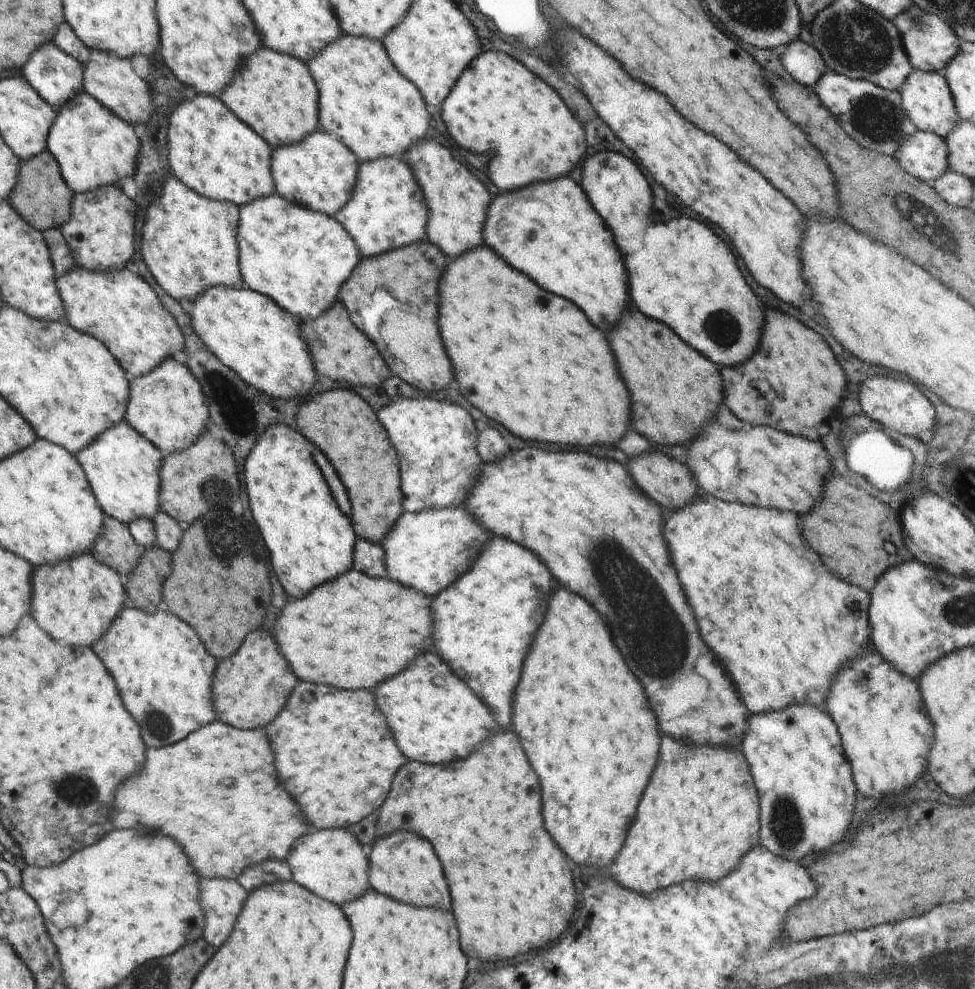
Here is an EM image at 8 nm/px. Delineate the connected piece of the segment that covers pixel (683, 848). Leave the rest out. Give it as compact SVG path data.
M664 736L664 756L662 756L662 748L660 748L660 762L652 774L652 782L648 784L644 798L640 800L638 812L636 812L636 820L628 830L628 836L625 838L622 848L619 850L619 855L616 860L608 866L608 873L613 876L613 879L621 884L625 889L636 891L641 895L650 895L654 890L665 889L672 885L682 885L686 881L693 880L698 883L698 880L703 880L704 883L719 881L725 875L730 874L739 864L741 858L754 847L759 844L759 794L751 775L751 770L742 751L738 749L723 749L722 747L710 747L704 745L701 747L692 748L686 744L680 744L678 740L672 740L668 736Z

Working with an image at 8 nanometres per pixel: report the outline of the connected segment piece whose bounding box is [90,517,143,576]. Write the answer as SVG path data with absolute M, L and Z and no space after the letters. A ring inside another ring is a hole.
M106 517L104 530L96 540L91 555L120 574L128 576L141 559L142 548L132 538L127 524Z

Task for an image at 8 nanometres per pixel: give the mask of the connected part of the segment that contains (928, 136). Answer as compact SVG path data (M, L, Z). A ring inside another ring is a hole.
M918 130L906 138L895 154L908 174L932 188L936 180L950 170L948 155L948 147L941 136Z

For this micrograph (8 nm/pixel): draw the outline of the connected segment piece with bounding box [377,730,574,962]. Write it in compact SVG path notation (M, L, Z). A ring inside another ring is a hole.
M500 730L500 732L492 734L492 738L488 738L488 742L484 742L484 746L480 746L480 750L476 754L472 754L466 760L456 760L452 764L448 763L448 766L440 766L440 763L431 765L430 763L410 760L402 765L393 778L390 792L382 803L377 820L378 836L387 837L398 831L410 831L424 837L432 844L436 856L440 858L446 880L448 880L448 886L450 886L450 894L452 894L452 914L454 914L456 926L460 930L459 943L464 950L463 953L468 958L480 958L480 960L486 960L486 962L508 960L508 958L514 958L516 954L526 954L534 948L542 948L542 946L558 940L558 936L562 936L568 930L570 918L574 914L574 884L572 884L570 860L564 856L564 852L552 842L550 834L544 830L540 782L538 782L538 776L534 774L534 770L530 768L528 758L526 758L526 754L520 746L520 740L514 732Z

